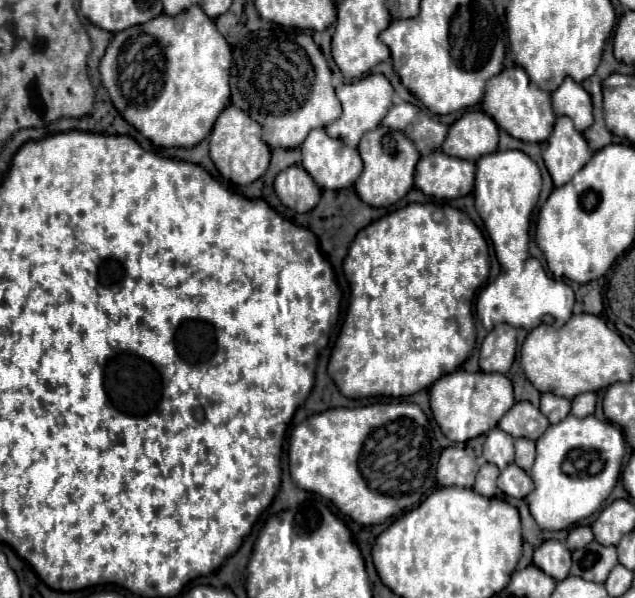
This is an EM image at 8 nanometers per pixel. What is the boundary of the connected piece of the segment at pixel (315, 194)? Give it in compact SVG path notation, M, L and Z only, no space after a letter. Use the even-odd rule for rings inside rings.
M289 166L287 170L279 172L275 178L275 192L279 200L295 210L295 212L309 212L319 202L321 190L315 186L313 178L303 170L303 166Z

